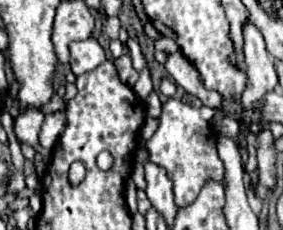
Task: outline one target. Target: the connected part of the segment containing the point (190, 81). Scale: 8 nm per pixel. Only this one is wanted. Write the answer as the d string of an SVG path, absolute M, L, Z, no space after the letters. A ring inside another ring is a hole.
M170 55L168 63L166 63L166 71L174 77L174 81L184 87L186 93L198 97L204 105L206 103L220 103L220 95L214 91L206 91L202 87L202 79L198 79L198 71L194 71L194 67L190 67L190 61L186 61L182 57L182 63L176 63L178 55Z

